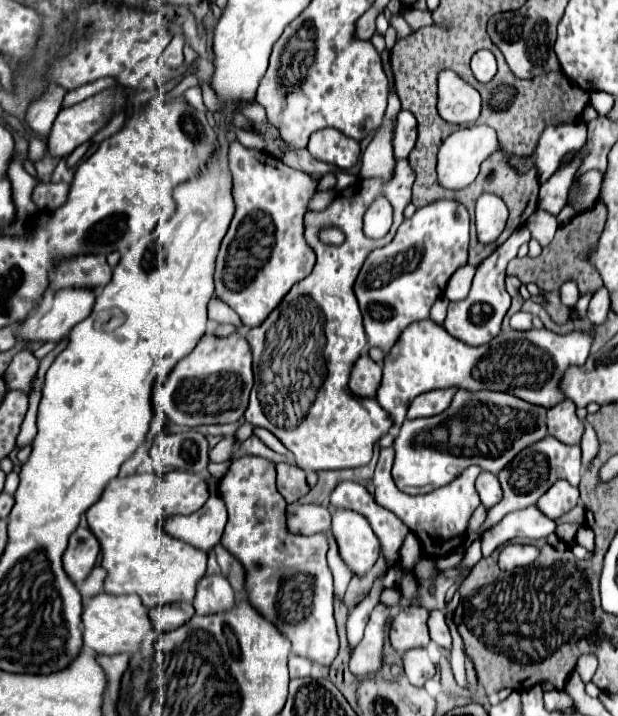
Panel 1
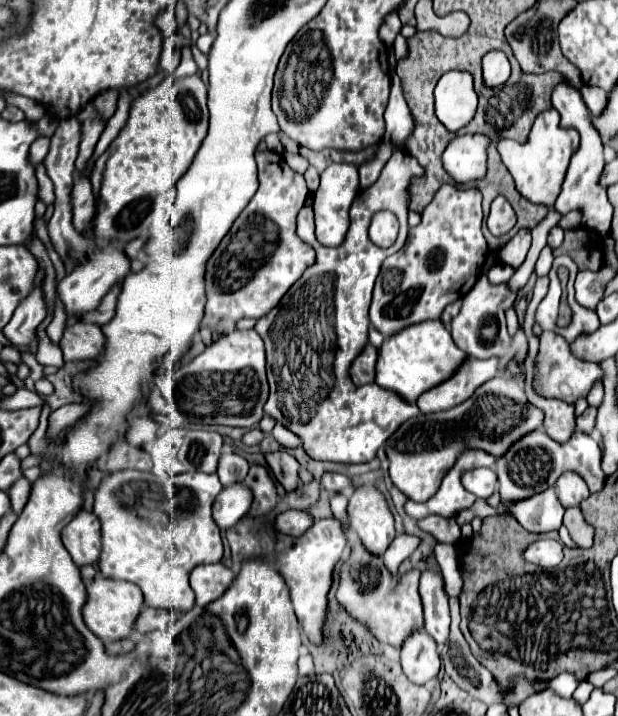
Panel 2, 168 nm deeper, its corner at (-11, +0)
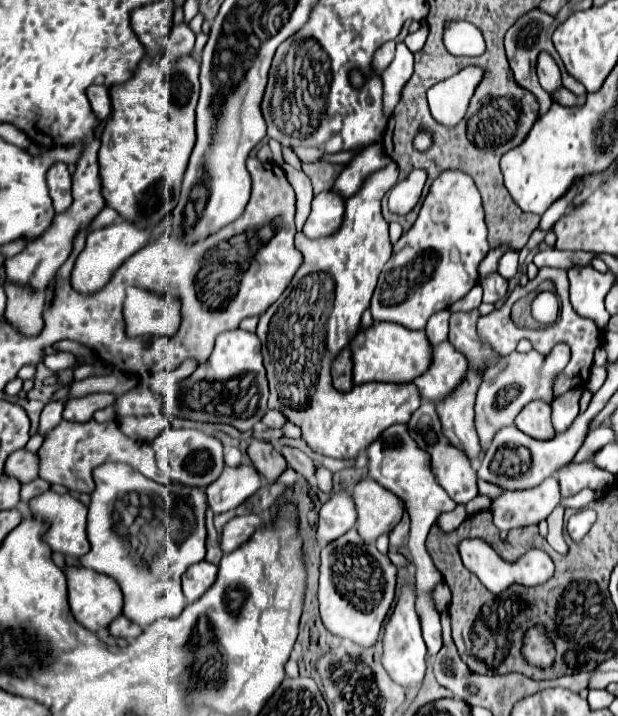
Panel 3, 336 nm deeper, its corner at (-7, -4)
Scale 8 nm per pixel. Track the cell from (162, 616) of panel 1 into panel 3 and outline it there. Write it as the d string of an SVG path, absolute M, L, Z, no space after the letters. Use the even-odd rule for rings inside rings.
M119 615L119 617L117 617L115 621L111 621L111 625L109 625L109 635L113 635L113 637L135 639L135 637L139 635L139 631L141 631L141 627L135 625L135 623L131 623L131 621L127 621L127 617L123 617L123 615Z

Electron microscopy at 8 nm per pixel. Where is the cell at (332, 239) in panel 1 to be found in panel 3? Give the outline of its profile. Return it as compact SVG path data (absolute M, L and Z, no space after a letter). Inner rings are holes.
M323 191L313 197L311 213L303 225L303 233L309 239L325 237L339 229L339 221L343 219L343 199L333 191Z

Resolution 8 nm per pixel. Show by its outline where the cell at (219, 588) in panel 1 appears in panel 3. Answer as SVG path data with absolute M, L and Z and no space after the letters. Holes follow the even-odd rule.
M207 561L193 563L191 569L183 573L183 593L187 597L187 603L197 601L215 583L215 573L217 565Z

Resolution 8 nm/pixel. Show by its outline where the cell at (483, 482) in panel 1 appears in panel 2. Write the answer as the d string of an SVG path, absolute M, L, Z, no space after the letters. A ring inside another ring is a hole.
M473 469L463 473L463 485L477 497L491 497L497 493L497 473L493 469Z

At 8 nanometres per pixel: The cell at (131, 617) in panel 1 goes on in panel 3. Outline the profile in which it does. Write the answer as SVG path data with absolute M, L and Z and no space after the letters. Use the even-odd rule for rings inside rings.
M67 565L63 571L67 577L67 595L69 595L69 605L71 605L75 619L93 633L107 629L107 625L115 617L119 617L121 609L123 609L123 593L119 589L119 583L115 579L111 579L109 575L97 573L93 569L81 567L81 565L77 565L77 567Z

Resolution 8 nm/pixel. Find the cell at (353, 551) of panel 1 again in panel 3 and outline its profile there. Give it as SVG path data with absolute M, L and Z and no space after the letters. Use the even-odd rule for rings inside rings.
M365 477L353 487L353 501L357 505L357 531L365 541L375 543L375 537L389 533L403 517L405 503L381 487L377 481Z

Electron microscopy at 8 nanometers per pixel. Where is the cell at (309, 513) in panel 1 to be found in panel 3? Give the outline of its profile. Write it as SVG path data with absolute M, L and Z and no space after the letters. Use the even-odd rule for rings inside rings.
M243 515L243 517L233 517L225 527L219 537L219 547L223 553L235 551L239 545L243 545L259 527L261 519L257 515Z

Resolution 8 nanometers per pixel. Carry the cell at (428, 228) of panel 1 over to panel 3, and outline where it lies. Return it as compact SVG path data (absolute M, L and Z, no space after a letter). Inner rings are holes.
M457 169L443 171L431 185L429 195L425 197L419 217L413 227L401 235L401 239L393 245L393 255L385 263L377 289L371 299L371 315L375 321L393 321L407 329L425 329L427 319L453 305L461 297L465 297L479 281L479 263L489 253L487 243L487 225L483 217L481 197L475 189L471 177Z

